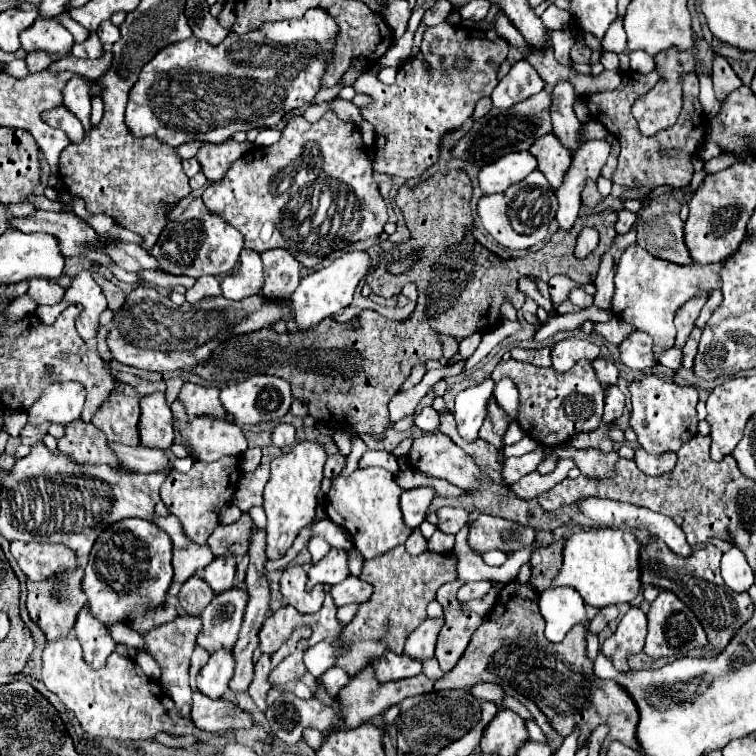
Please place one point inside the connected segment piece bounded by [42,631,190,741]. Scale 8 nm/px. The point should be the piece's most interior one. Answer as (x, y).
(118, 701)

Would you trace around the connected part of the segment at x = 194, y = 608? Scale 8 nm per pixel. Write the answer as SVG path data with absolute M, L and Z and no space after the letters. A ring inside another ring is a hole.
M190 577L180 593L178 593L178 601L182 605L182 609L188 613L188 615L194 615L198 617L202 613L202 609L214 599L214 591L210 589L208 583L204 583L200 577Z

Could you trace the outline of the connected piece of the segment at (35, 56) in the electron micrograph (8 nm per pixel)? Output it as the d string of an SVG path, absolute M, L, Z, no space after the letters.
M28 53L25 58L30 73L47 69L54 61L56 61L56 57L54 55L48 55L48 53Z

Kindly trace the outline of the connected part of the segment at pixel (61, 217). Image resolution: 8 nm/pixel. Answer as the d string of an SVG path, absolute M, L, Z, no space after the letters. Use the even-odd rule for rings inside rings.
M36 209L28 217L18 217L12 221L12 227L24 233L50 233L60 243L60 251L64 251L64 257L70 255L84 255L90 261L96 263L110 263L110 257L106 257L100 251L86 249L86 243L94 241L108 241L94 233L94 229L76 217L74 213L56 213L56 211L42 211Z

